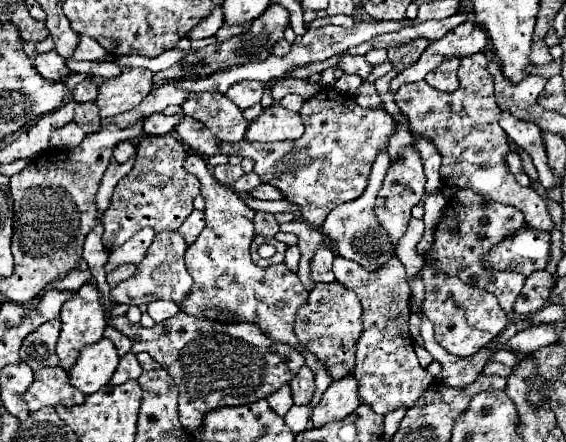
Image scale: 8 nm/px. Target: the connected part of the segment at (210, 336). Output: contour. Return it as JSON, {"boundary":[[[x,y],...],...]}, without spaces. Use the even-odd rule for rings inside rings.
{"boundary":[[[178,312],[170,320],[144,328],[130,324],[128,318],[108,318],[108,326],[118,328],[132,340],[132,352],[148,352],[162,368],[168,370],[180,390],[180,418],[184,424],[194,424],[200,416],[222,404],[242,406],[268,398],[304,366],[304,356],[284,342],[274,342],[256,324],[236,322],[220,324]]]}

